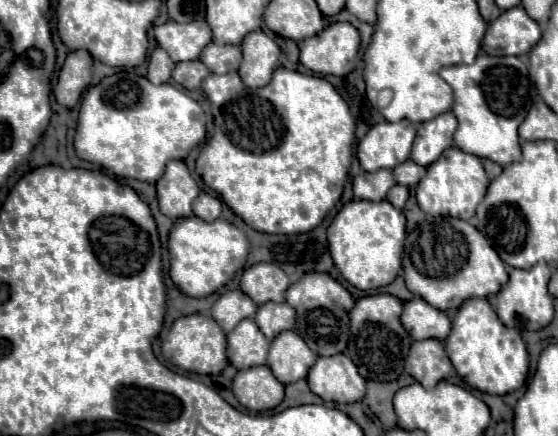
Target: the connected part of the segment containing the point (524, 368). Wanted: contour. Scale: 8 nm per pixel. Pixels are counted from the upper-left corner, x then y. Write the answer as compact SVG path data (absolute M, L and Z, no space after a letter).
M486 298L466 300L456 312L452 332L444 342L448 358L466 384L488 394L508 394L520 390L528 376L528 350L526 342L516 328L508 328L500 322L496 310Z

